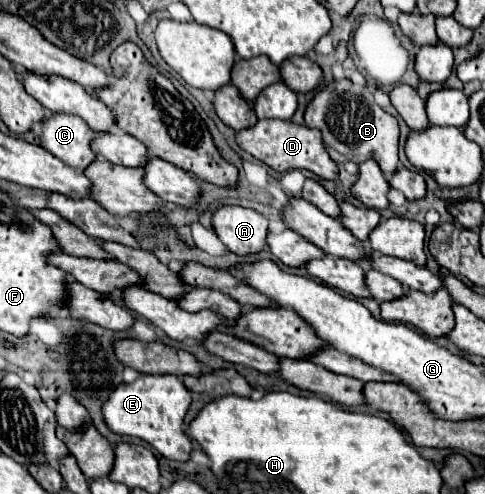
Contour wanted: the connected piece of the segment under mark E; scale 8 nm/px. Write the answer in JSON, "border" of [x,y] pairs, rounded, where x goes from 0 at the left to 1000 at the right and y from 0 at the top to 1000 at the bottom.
{"border":[[[353,757],[336,761],[287,761],[270,777],[245,777],[229,789],[225,810],[212,818],[212,850],[237,879],[278,883],[307,895],[328,919],[348,931],[381,935],[394,915],[394,891],[377,870],[377,846],[394,818],[394,794],[377,781],[377,769]]]}

